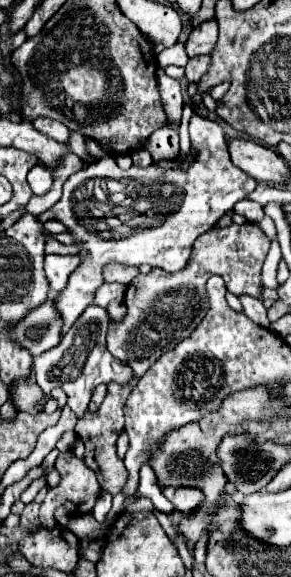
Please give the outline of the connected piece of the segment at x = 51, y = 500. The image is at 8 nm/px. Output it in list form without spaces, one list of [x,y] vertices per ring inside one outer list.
[[[64,451],[58,455],[56,469],[62,475],[62,483],[48,489],[48,495],[40,507],[40,521],[44,527],[54,527],[54,509],[64,505],[70,513],[92,511],[101,493],[100,485],[92,469],[84,465],[74,451]]]

